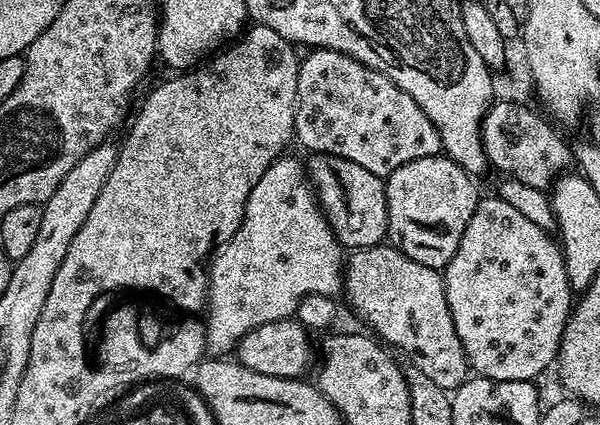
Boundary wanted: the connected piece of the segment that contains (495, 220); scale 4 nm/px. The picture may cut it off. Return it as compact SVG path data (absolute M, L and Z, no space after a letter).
M498 195L481 196L474 215L470 215L470 223L466 223L466 231L462 231L458 251L454 251L454 259L442 270L442 276L454 331L458 331L473 374L492 381L535 382L536 376L555 362L562 331L574 304L574 291L566 275L564 251L549 230L526 219L522 211L510 207Z

